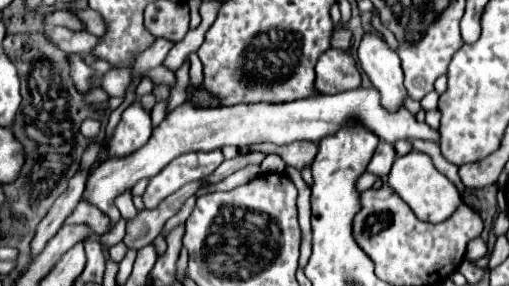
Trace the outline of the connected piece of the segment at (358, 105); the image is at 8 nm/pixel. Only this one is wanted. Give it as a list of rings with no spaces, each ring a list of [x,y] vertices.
[[[356,88],[340,94],[318,94],[302,100],[292,100],[286,104],[236,104],[230,108],[196,108],[188,102],[172,110],[160,126],[152,132],[148,144],[144,144],[138,152],[126,158],[112,158],[106,160],[98,170],[88,178],[84,190],[84,202],[88,204],[114,204],[114,200],[132,190],[136,182],[142,178],[154,178],[166,164],[186,152],[200,152],[200,150],[216,150],[222,146],[236,146],[244,148],[256,142],[272,142],[272,144],[292,144],[292,142],[314,142],[318,144],[322,138],[332,136],[338,128],[348,124],[364,126],[366,130],[374,132],[380,140],[394,144],[396,140],[440,140],[440,132],[430,128],[426,122],[418,122],[416,116],[400,106],[398,110],[390,112],[382,108],[380,96],[374,88]]]

